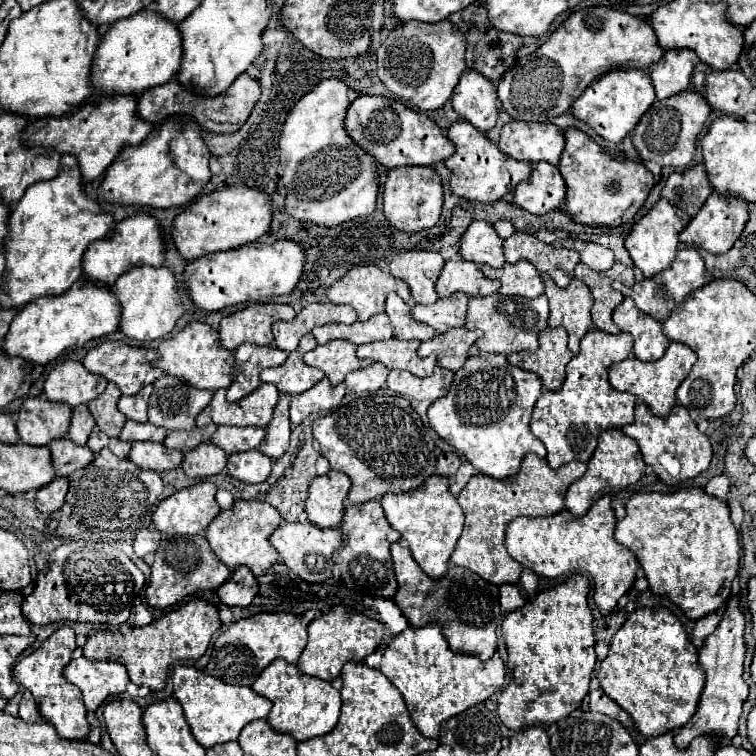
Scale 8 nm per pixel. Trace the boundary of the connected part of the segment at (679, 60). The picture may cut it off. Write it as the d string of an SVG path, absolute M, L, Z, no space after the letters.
M667 50L659 62L649 68L657 100L669 98L689 88L691 72L699 62L693 50Z

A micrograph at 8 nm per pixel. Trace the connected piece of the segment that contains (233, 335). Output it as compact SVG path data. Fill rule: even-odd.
M251 304L221 320L219 342L225 350L237 350L241 344L271 344L271 326L277 320L293 320L295 310L289 304Z

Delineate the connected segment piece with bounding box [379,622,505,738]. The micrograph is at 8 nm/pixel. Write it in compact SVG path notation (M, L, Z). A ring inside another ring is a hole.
M437 622L423 628L409 626L397 634L385 648L379 670L403 694L411 720L425 738L439 738L441 722L461 714L469 706L485 702L505 684L505 664L501 658L483 662L477 656L451 652Z

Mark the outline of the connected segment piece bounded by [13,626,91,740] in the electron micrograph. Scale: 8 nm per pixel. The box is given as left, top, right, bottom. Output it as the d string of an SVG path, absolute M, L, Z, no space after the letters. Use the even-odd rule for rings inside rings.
M63 626L53 636L49 636L39 650L35 650L33 654L19 660L13 668L13 676L23 688L27 688L33 694L41 716L57 728L57 734L61 738L87 740L91 726L87 720L87 710L83 706L81 690L63 678L63 668L71 662L75 648L77 648L75 632L69 626Z

